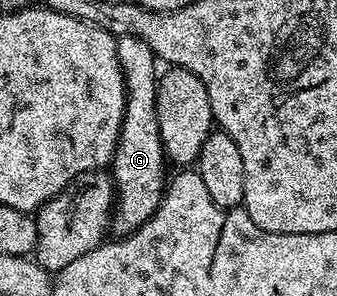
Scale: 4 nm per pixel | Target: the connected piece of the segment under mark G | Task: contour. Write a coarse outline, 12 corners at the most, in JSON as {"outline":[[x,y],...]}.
{"outline":[[117,37],[126,113],[112,161],[112,228],[160,206],[168,161],[152,46]]}

